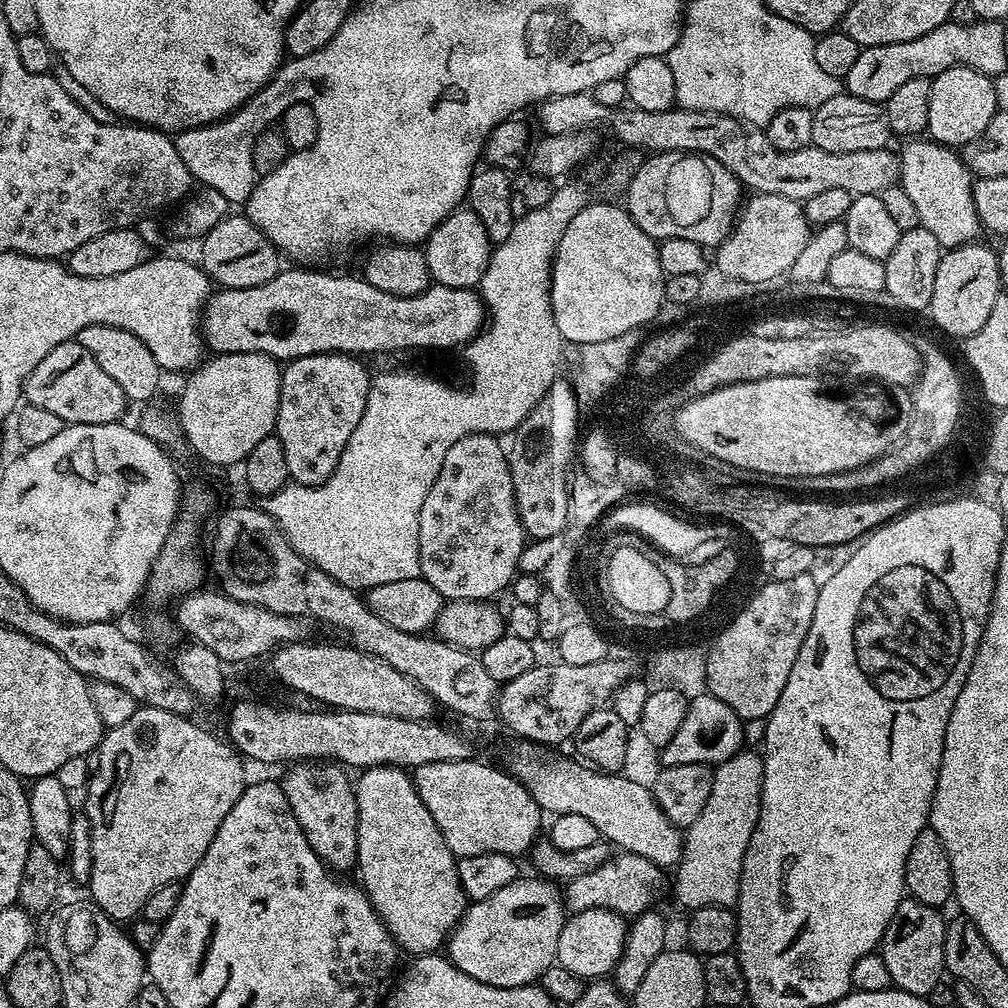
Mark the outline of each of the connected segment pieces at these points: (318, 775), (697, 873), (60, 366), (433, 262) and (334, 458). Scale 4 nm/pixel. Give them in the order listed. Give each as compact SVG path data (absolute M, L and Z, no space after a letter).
M296 762L289 768L292 769L282 779L282 787L298 826L302 826L302 834L306 834L306 842L333 872L344 874L347 868L355 869L358 806L353 781L348 781L349 773L335 762Z
M741 750L726 762L715 765L710 798L706 798L702 814L698 814L683 833L684 853L674 869L676 881L672 884L672 892L687 910L706 906L732 908L735 905L740 889L742 858L746 846L750 846L760 813L763 777L764 757L756 750Z
M79 339L62 342L62 346L54 346L38 366L26 378L23 399L34 406L43 406L58 414L65 425L70 424L114 424L121 419L124 407L130 401L122 394L122 386L98 366L94 354L80 344Z
M460 206L428 235L422 247L428 273L435 283L451 288L475 289L482 274L486 274L494 245L479 221L478 214L474 214L467 206Z
M323 352L313 356L303 356L297 360L289 360L283 365L280 374L280 401L278 402L278 418L276 419L275 436L282 442L282 451L286 453L286 470L289 477L297 484L306 486L318 486L334 474L338 466L338 458L342 458L342 450L346 450L346 442L350 442L350 434L354 434L354 426L358 426L358 421L362 418L362 410L366 408L366 394L370 383L370 372L364 369L365 361L352 354L342 352Z

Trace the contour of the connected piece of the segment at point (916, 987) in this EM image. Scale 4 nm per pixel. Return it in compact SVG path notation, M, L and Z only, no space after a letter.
M911 898L901 900L898 910L894 910L894 918L890 918L886 926L878 951L890 969L893 985L900 991L927 998L930 990L934 990L934 986L938 986L945 979L946 920L945 917L940 917L940 914L942 914L940 908L931 908Z

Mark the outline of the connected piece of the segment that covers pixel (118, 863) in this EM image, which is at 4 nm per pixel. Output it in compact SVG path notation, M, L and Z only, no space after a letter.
M143 706L137 707L136 712L130 714L130 718L126 718L126 722L122 722L122 726L107 729L101 736L98 751L94 756L96 773L93 774L92 781L88 784L88 801L82 804L83 811L88 813L90 822L90 850L92 851L92 869L88 875L86 887L92 891L91 903L95 904L97 908L101 908L112 920L125 922L124 920L131 921L133 918L139 917L146 906L146 898L150 898L150 894L154 894L154 890L167 884L183 881L194 870L194 866L198 866L198 862L202 862L202 854L206 854L206 850L210 850L210 842L214 842L214 834L218 834L218 826L222 826L222 818L226 818L226 814L230 814L234 802L238 802L238 798L244 793L246 787L245 761L241 759L231 743L221 740L214 733L199 728L188 716L179 716L170 714L166 710Z

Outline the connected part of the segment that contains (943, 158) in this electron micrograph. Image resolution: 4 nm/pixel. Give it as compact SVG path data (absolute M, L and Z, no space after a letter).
M908 138L898 148L900 174L898 183L910 194L918 209L920 227L930 230L938 238L941 249L959 248L981 235L980 219L974 210L973 173L969 172L961 153L949 145L937 144L928 138Z

